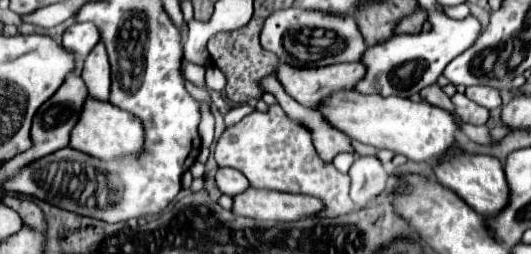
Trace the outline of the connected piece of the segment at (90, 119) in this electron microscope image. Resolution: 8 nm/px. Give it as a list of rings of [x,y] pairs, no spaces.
[[[88,99],[84,105],[84,113],[80,115],[76,127],[70,135],[70,147],[88,155],[94,155],[102,161],[116,161],[126,157],[136,157],[144,151],[144,125],[138,117],[130,115],[128,111],[118,109],[112,103]]]

